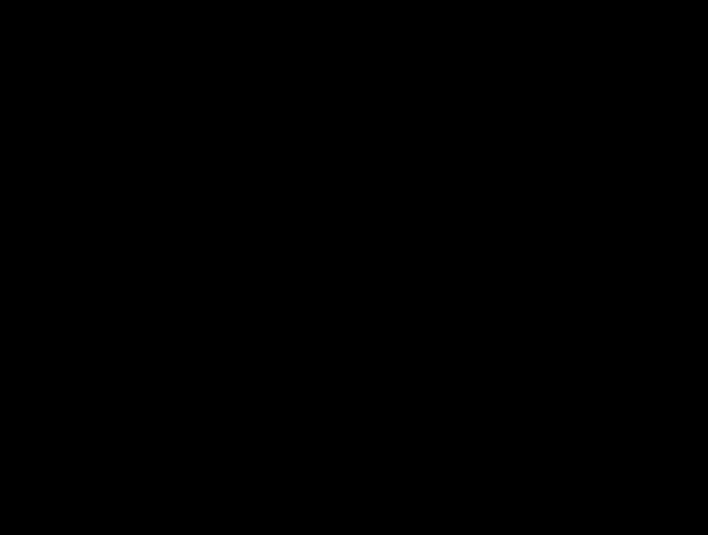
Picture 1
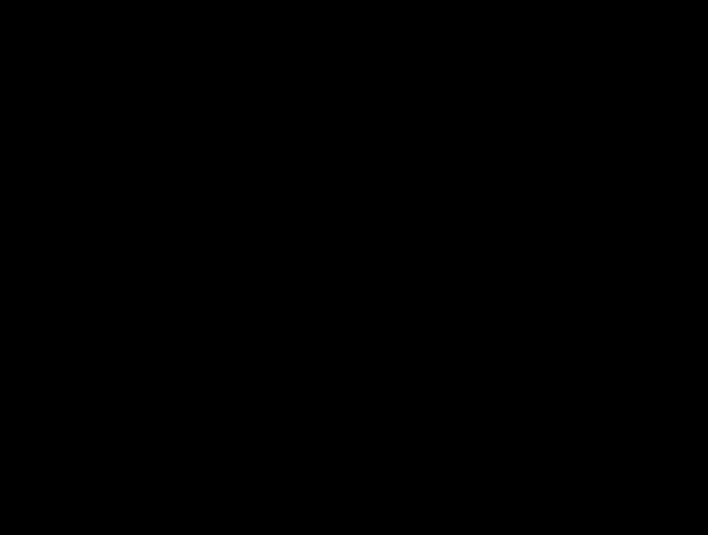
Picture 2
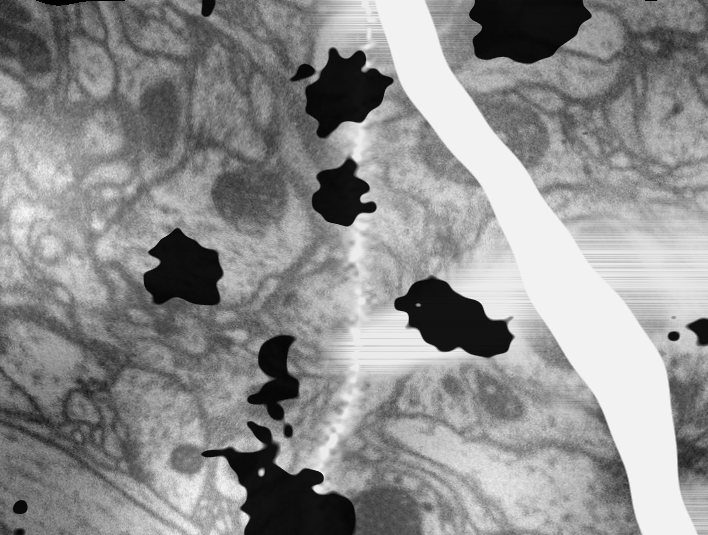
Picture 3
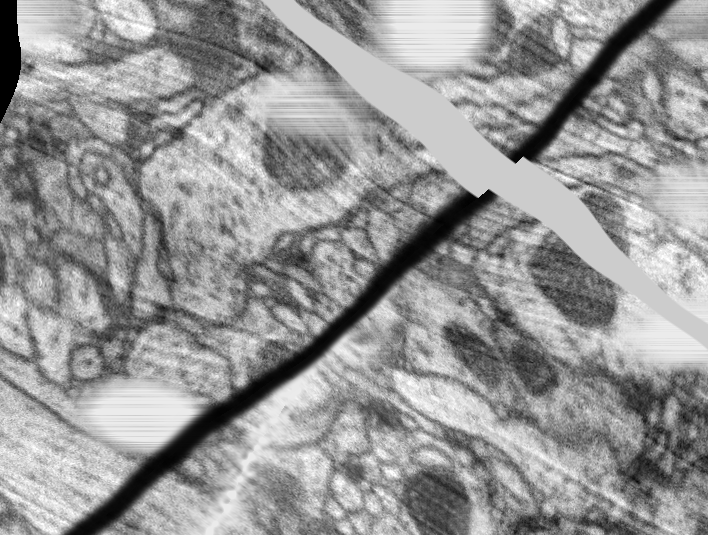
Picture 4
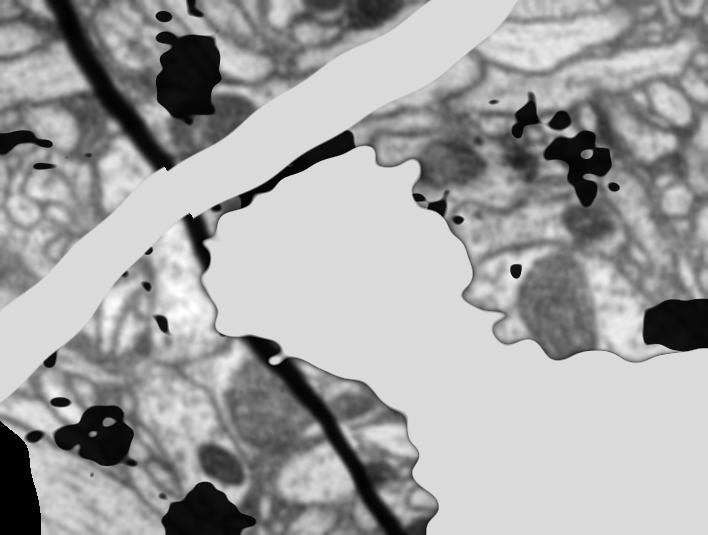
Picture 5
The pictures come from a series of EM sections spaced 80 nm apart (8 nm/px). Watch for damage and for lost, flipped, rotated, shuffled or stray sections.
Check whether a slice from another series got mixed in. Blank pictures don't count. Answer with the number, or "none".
none

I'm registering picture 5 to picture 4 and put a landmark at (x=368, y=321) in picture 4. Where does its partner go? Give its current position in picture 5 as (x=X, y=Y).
(x=355, y=390)

